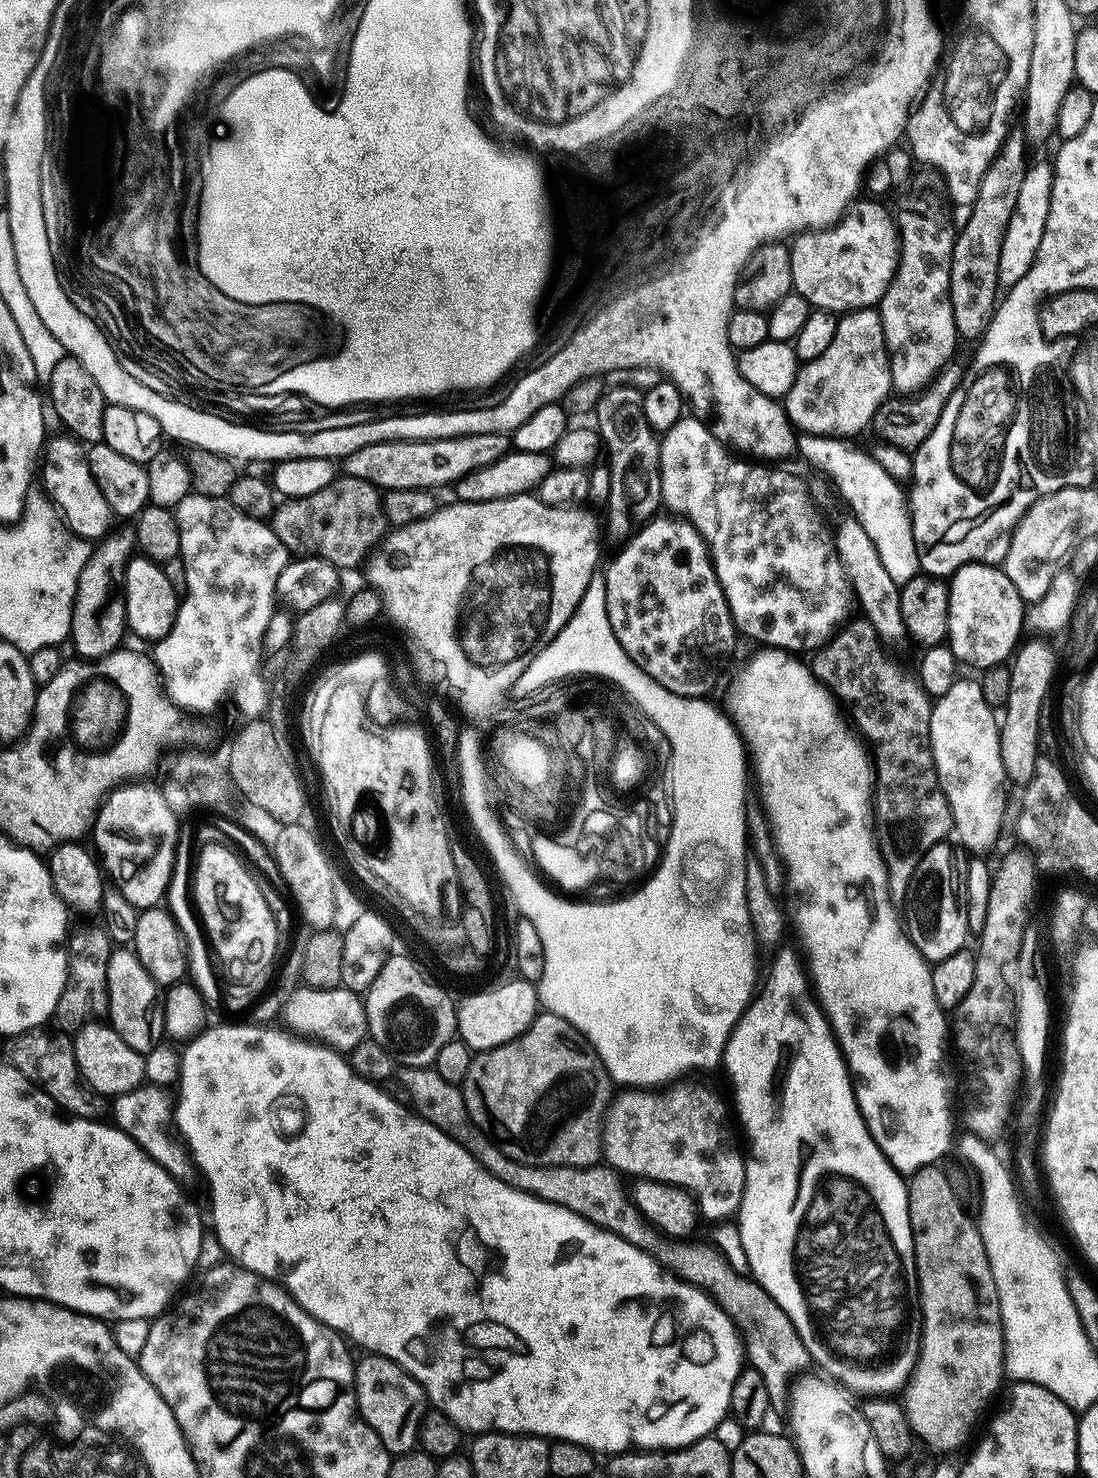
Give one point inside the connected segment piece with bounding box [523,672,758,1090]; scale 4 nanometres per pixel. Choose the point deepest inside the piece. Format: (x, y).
(657, 985)

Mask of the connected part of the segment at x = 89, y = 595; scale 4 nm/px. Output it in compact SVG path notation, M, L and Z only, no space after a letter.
M109 531L93 547L90 558L78 578L78 590L72 607L70 645L77 657L93 662L103 659L121 647L120 639L126 636L126 610L124 609L124 571L136 548L135 531Z

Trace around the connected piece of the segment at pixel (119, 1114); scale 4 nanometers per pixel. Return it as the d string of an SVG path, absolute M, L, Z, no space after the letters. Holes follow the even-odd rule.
M144 1086L135 1092L127 1092L115 1097L111 1101L113 1116L111 1119L115 1127L126 1133L140 1148L146 1149L148 1156L154 1158L158 1166L162 1166L170 1175L184 1182L187 1181L188 1175L193 1175L194 1165L184 1146L174 1139L170 1131L170 1096L168 1100L164 1092L167 1091L160 1086ZM168 1128L170 1133L168 1133Z

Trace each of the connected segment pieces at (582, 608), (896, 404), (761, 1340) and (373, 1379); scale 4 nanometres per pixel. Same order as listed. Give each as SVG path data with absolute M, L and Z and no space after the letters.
M597 574L592 577L590 586L586 586L586 594L582 594L582 602L576 607L576 613L536 655L534 662L522 670L522 678L518 678L515 687L518 690L530 690L536 688L536 684L544 684L544 680L552 680L552 676L564 676L564 672L598 670L608 676L608 672L612 672L612 668L620 666L622 662L630 662L630 666L636 664L626 654L626 650L622 650L618 638L614 638L614 630L606 614L606 582L603 575Z
M949 362L944 365L939 373L922 390L915 394L896 394L878 406L872 416L871 427L881 441L886 444L893 444L905 450L915 450L920 444L930 438L930 430L938 426L938 418L942 418L942 410L946 410L946 402L950 394L959 386L966 375L966 368L957 362Z
M435 1067L415 1069L414 1074L408 1074L405 1078L404 1088L412 1095L411 1107L418 1115L445 1132L451 1140L458 1142L458 1146L465 1148L486 1171L494 1174L494 1178L506 1182L506 1186L514 1190L522 1190L538 1197L542 1202L557 1204L586 1218L591 1224L597 1224L611 1232L613 1237L625 1240L631 1247L641 1248L645 1254L658 1258L659 1263L671 1269L679 1279L687 1280L689 1285L711 1294L715 1303L738 1325L746 1345L747 1363L756 1368L758 1374L762 1374L762 1382L766 1382L766 1390L772 1401L780 1402L783 1396L785 1399L789 1395L792 1376L799 1377L799 1372L810 1364L808 1350L786 1310L782 1310L782 1306L778 1306L778 1302L766 1294L761 1284L733 1270L715 1247L688 1244L692 1242L673 1242L657 1232L642 1219L625 1189L624 1192L620 1189L621 1173L611 1166L543 1168L514 1162L502 1154L500 1147L470 1118L464 1105L463 1091L457 1085L446 1082L446 1078L442 1078Z
M364 1354L355 1361L356 1405L360 1417L378 1434L382 1446L393 1457L411 1452L420 1439L420 1427L429 1411L428 1395L416 1379L402 1366L390 1358L375 1354Z

